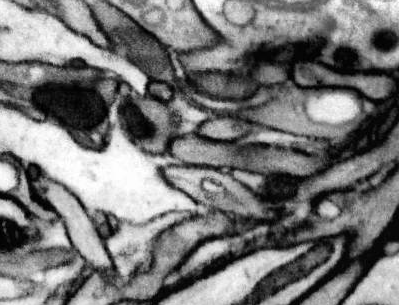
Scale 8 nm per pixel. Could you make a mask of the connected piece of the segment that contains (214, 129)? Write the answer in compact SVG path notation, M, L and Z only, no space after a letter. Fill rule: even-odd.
M217 116L203 122L197 130L199 136L215 142L233 142L251 132L251 124L235 116Z

